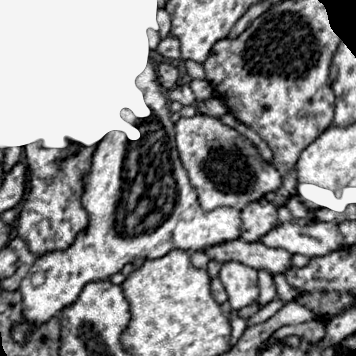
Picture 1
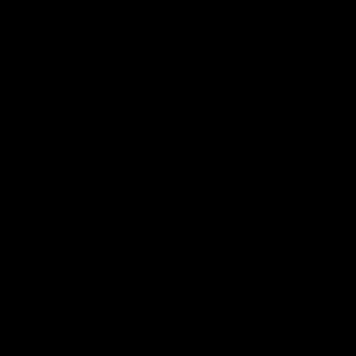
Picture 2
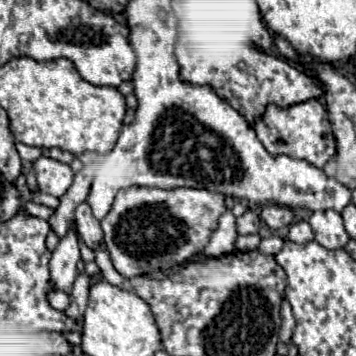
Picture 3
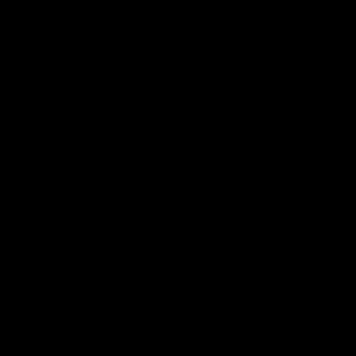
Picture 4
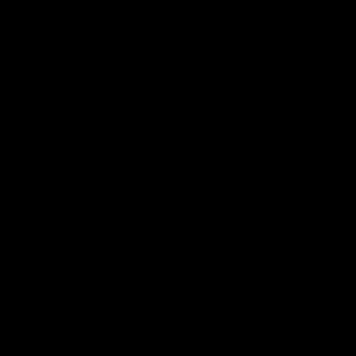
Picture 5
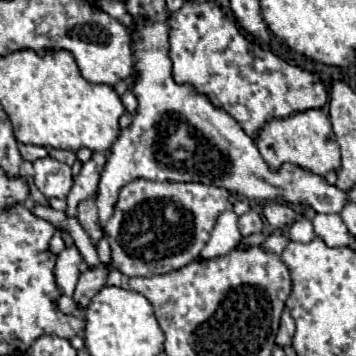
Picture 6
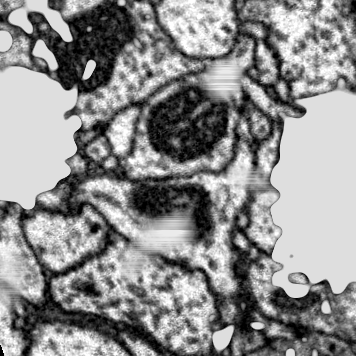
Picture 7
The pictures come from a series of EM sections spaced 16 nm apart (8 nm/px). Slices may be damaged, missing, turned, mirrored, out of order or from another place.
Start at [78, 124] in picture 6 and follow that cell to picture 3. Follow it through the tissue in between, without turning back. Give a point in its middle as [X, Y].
[49, 107]

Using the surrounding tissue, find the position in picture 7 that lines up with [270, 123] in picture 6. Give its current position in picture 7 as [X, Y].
[100, 251]

